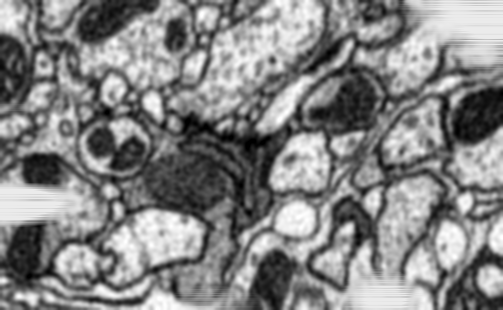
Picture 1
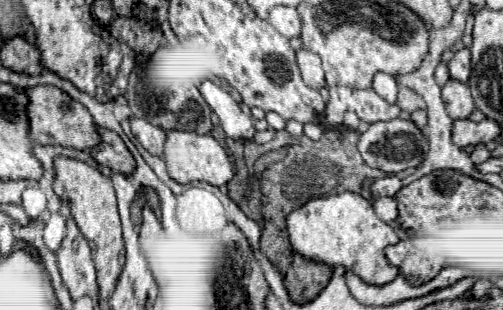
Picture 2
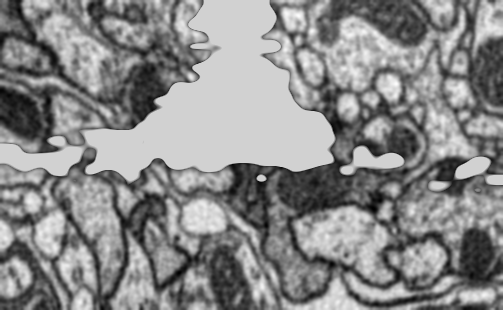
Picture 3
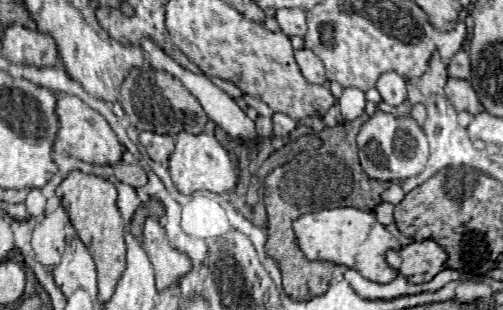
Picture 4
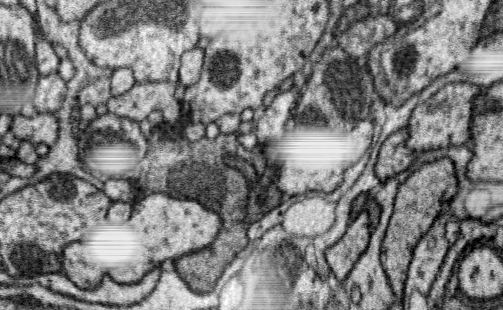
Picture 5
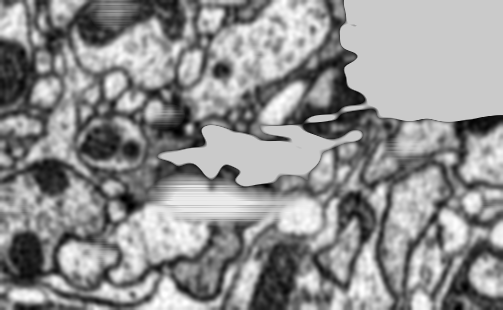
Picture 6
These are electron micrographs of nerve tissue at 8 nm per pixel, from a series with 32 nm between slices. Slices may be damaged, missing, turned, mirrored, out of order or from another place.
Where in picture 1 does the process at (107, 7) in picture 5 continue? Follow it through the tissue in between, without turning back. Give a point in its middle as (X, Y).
(136, 29)

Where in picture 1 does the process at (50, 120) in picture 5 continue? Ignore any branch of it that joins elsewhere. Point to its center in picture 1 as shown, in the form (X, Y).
(9, 128)

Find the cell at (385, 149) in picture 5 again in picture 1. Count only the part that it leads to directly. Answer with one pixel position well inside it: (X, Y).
(370, 173)

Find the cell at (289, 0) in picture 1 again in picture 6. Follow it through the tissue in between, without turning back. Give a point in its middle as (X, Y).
(245, 57)

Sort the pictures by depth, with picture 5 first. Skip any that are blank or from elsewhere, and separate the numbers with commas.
5, 2, 6, 3, 4, 1

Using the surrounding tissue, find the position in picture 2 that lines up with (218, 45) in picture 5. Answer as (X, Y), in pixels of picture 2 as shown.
(279, 45)

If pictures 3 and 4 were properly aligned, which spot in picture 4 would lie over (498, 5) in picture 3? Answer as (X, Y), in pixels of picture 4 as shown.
(497, 7)

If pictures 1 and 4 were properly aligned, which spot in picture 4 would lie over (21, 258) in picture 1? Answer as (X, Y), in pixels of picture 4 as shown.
(478, 256)

